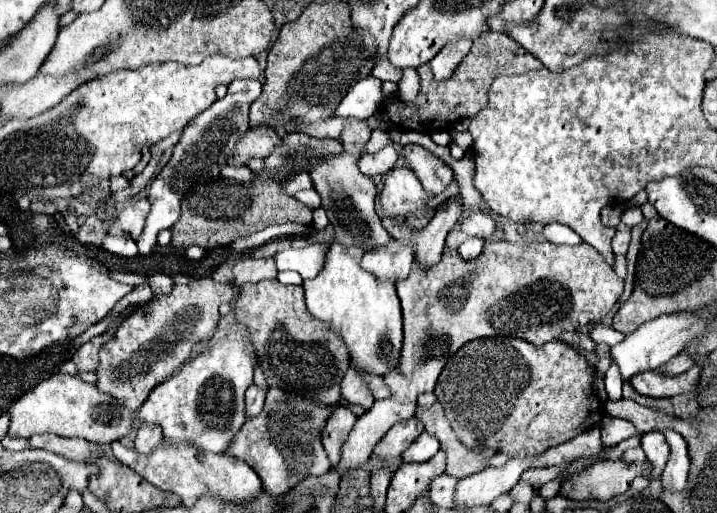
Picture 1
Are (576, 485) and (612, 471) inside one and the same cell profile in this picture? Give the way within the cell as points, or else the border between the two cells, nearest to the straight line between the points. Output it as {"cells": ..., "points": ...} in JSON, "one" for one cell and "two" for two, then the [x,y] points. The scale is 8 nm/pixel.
{"cells":"one","points":[[594,480]]}

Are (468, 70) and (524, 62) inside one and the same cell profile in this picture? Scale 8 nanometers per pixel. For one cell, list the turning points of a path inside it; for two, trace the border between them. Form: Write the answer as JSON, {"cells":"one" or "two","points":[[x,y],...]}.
{"cells":"one","points":[[496,72]]}

